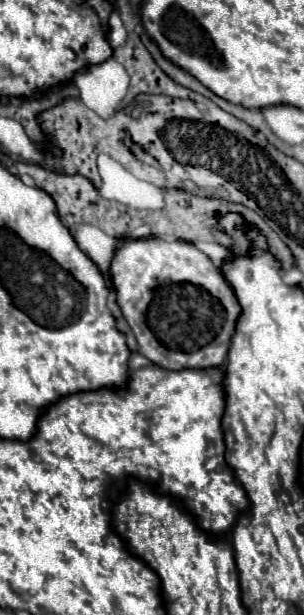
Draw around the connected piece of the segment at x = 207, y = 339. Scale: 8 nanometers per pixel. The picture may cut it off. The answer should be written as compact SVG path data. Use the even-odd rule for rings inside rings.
M129 238L111 262L111 280L143 356L167 370L213 368L225 362L241 308L223 272L193 244Z

